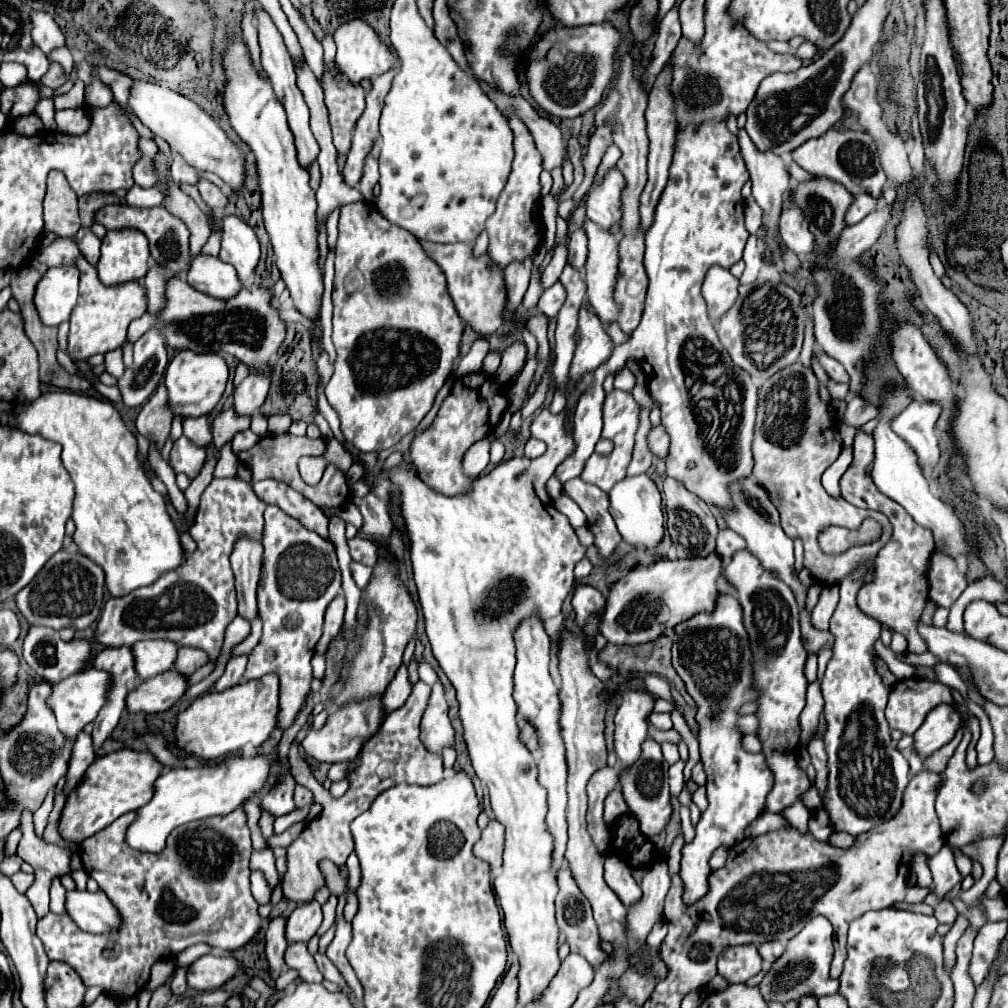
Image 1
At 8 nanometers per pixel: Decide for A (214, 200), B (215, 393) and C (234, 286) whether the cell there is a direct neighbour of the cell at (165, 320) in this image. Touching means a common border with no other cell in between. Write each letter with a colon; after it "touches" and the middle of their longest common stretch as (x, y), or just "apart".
A: apart
B: touches (199, 352)
C: touches (209, 294)

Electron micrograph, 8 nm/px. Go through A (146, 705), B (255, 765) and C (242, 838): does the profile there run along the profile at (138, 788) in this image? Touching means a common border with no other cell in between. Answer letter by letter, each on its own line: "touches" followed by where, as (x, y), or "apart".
A: apart
B: touches (152, 791)
C: touches (106, 826)

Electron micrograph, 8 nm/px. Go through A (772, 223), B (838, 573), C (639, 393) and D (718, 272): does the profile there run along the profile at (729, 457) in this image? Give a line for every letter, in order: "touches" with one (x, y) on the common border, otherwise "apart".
A: touches (742, 157)
B: touches (753, 431)
C: touches (645, 379)
D: touches (701, 290)

